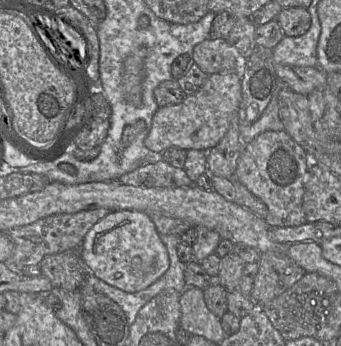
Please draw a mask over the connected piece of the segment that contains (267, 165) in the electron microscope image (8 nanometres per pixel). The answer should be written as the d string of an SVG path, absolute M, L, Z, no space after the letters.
M285 130L266 131L243 147L235 178L267 206L269 227L298 226L307 222L302 204L309 167L309 155Z

